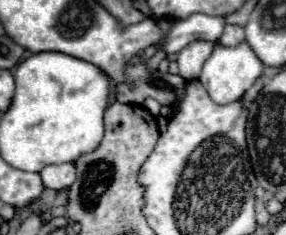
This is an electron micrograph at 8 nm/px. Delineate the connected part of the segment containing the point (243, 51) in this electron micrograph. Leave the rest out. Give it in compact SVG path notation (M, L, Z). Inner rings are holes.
M246 41L236 47L220 47L220 43L218 43L202 67L200 81L206 87L206 91L214 103L226 105L226 103L240 99L252 87L252 83L262 75L262 69L264 69L262 61L256 57L256 53L248 47Z

